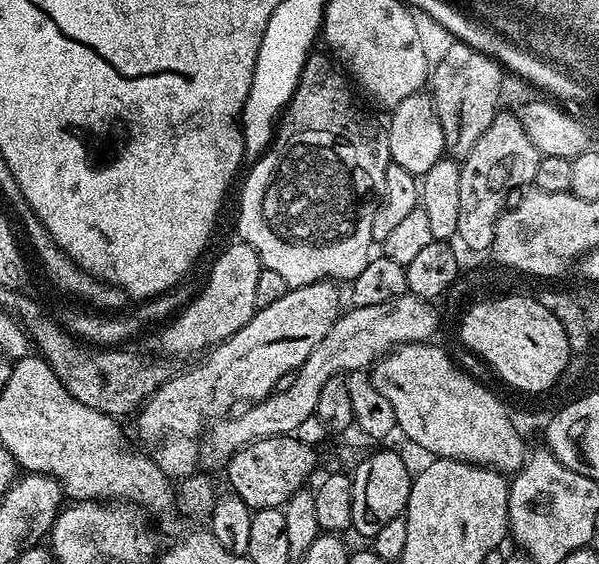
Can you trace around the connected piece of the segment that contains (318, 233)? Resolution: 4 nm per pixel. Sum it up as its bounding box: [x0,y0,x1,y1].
[237,51,391,287]

